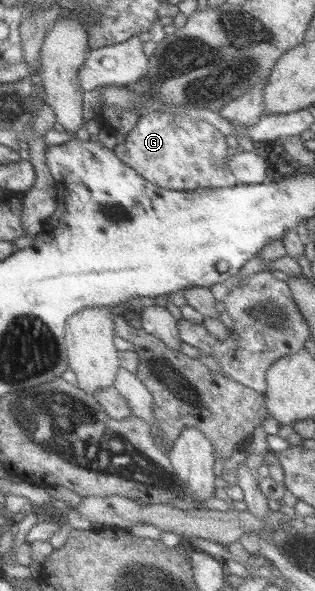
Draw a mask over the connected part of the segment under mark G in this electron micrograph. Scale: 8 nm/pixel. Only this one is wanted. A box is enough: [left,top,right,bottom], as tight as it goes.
[114,112,235,191]

